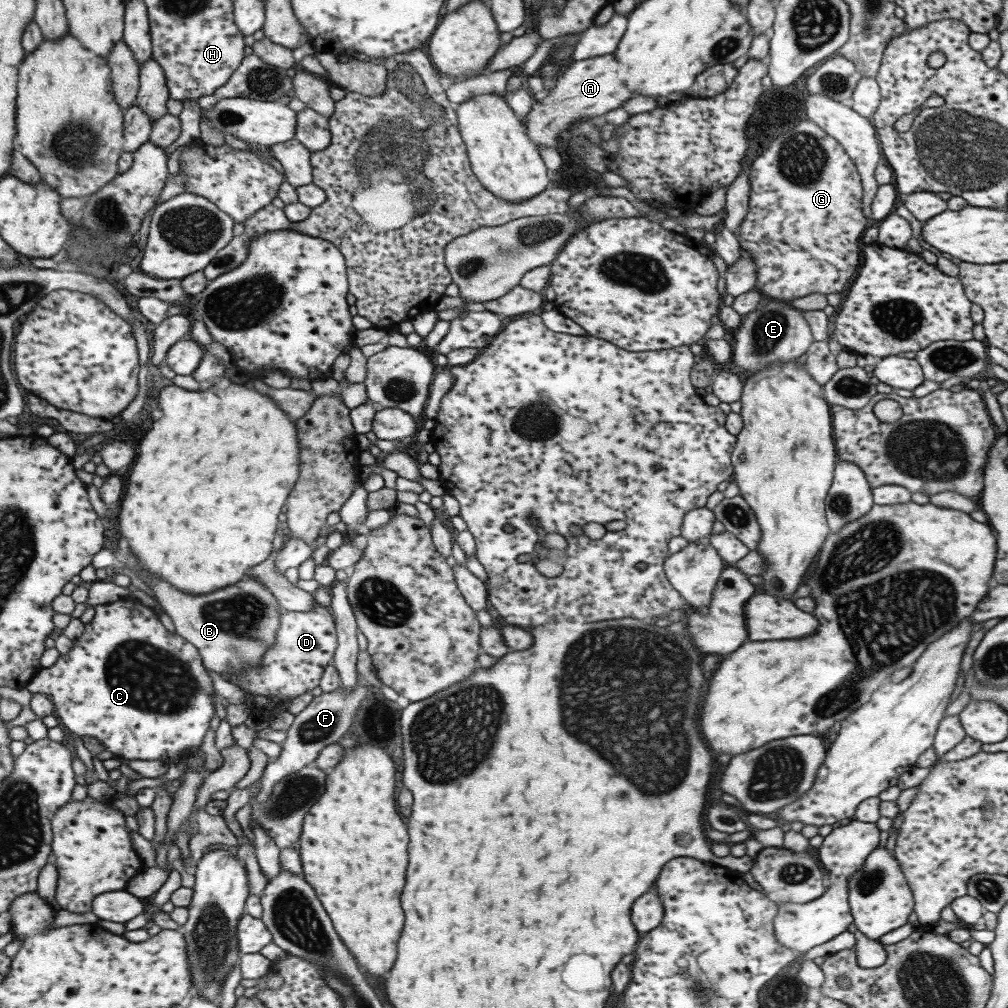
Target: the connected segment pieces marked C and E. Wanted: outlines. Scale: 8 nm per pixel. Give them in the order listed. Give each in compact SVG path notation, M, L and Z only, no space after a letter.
M121 598L115 602L92 606L94 610L91 621L84 625L83 633L73 640L73 647L68 653L60 655L50 667L43 668L31 681L28 690L34 695L46 694L56 704L55 714L61 724L77 737L91 736L103 745L104 750L111 752L120 759L127 760L162 760L176 762L182 756L190 756L201 744L205 731L209 728L209 720L214 714L211 694L214 692L211 679L207 675L198 650L178 634L168 632L157 619L157 616L133 598Z
M763 300L753 311L742 317L735 336L731 340L731 362L751 374L771 366L795 361L814 342L810 328L803 318L802 311L784 300Z

